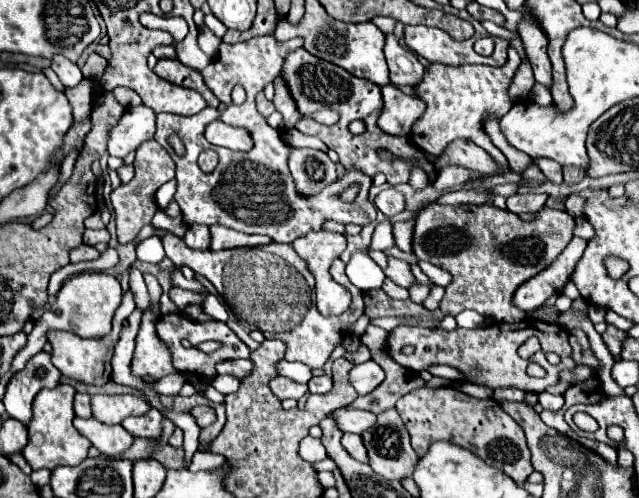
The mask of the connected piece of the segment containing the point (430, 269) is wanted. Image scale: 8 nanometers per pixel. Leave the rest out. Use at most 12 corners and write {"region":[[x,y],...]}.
{"region":[[419,261],[422,273],[440,287],[450,283],[450,275],[427,261]]}

